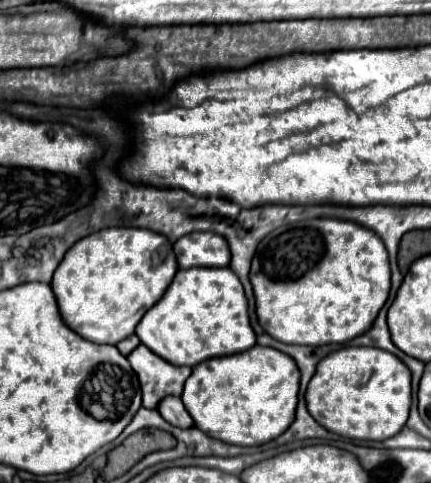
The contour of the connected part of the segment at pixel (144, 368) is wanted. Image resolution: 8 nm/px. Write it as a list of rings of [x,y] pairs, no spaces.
[[[138,345],[128,361],[140,379],[142,405],[156,409],[166,395],[180,395],[184,381],[190,375],[190,367],[176,367],[154,355],[146,345]]]

